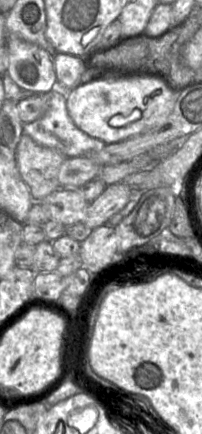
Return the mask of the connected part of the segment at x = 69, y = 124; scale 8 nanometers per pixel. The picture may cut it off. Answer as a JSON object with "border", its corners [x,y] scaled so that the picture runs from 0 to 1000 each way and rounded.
{"border":[[[248,210],[228,217],[183,217],[183,219],[223,221],[228,233],[238,237],[238,251],[203,272],[163,281],[114,286],[114,306],[149,313],[183,332],[282,346],[322,362],[416,359],[450,350],[490,348],[525,334],[515,325],[441,313],[371,288],[371,283],[351,274],[332,256],[332,244],[327,244],[332,221],[322,210]]]}

